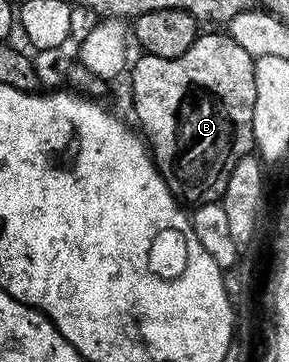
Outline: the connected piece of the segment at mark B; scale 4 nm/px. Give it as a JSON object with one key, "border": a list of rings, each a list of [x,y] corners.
{"border":[[[209,31],[206,37],[205,34],[198,36],[191,51],[179,59],[159,59],[148,55],[142,58],[133,69],[133,105],[145,128],[144,136],[151,146],[161,176],[169,184],[174,197],[185,203],[190,201],[193,207],[220,202],[228,191],[229,177],[238,162],[255,145],[253,101],[257,97],[257,61],[243,51],[233,37],[221,31]]]}

